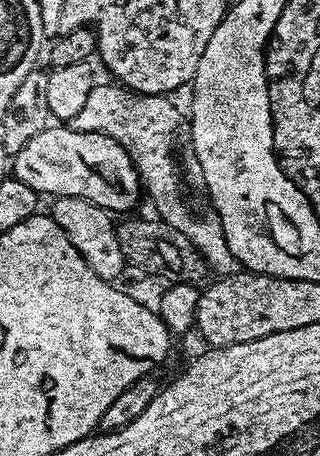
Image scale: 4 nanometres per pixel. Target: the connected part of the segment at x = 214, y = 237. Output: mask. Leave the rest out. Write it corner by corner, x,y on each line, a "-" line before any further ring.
115,83
108,84
95,85
84,108
69,121
69,125
79,132
105,133
126,148
139,171
144,192
146,196
148,193
156,209
156,216
193,241
194,247
202,253
216,276
236,275
243,266
233,257
225,241
222,224
215,219
196,219
185,203
172,149
181,127
180,111
169,101
168,96
129,95
126,88

